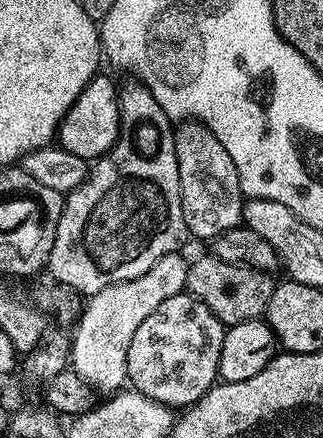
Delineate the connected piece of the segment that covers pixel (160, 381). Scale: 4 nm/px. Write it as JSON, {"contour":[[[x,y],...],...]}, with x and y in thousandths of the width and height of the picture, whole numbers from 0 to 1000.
{"contour":[[[567,667],[508,685],[396,785],[399,879],[430,900],[458,904],[529,932],[585,932],[635,904],[669,877],[681,826],[681,785],[703,747],[613,680]]]}

